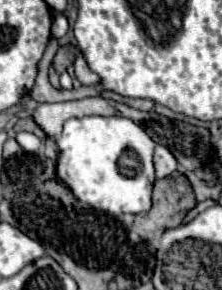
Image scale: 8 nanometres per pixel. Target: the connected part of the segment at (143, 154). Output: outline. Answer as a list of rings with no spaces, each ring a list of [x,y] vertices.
[[[79,117],[69,119],[63,133],[57,137],[59,159],[57,177],[71,189],[71,193],[89,207],[113,215],[145,213],[151,209],[151,189],[155,183],[153,169],[153,139],[131,119],[125,117]]]

